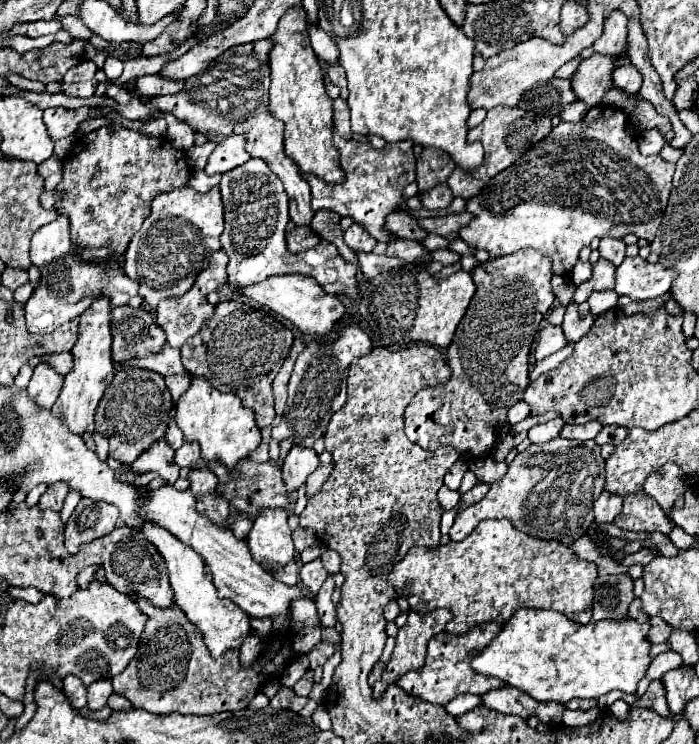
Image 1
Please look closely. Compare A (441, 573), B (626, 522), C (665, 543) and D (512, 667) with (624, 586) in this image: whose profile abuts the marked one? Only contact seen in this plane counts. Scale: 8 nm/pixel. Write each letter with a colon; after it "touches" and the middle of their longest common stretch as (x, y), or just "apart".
A: touches (593, 597)
B: apart
C: apart
D: touches (610, 618)

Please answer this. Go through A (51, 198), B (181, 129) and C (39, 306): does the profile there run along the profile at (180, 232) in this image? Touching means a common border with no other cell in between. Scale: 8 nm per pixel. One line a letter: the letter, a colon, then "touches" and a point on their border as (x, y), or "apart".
A: apart
B: apart
C: touches (129, 277)

